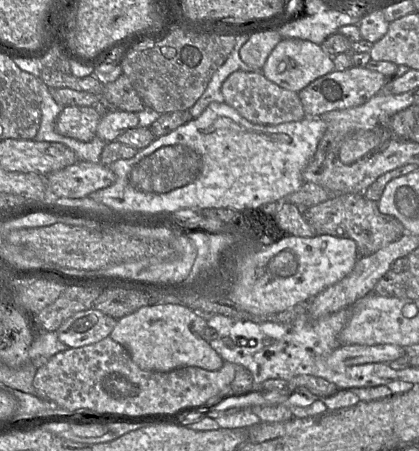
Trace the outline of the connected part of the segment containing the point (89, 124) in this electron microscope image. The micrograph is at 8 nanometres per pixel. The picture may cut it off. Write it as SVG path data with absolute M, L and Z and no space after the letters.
M65 106L57 117L55 131L64 137L90 142L101 118L93 106Z

